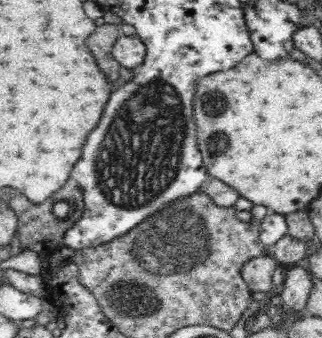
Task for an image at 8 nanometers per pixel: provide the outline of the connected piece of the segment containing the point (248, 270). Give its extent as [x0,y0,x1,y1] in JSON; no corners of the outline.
[241,254,276,298]

